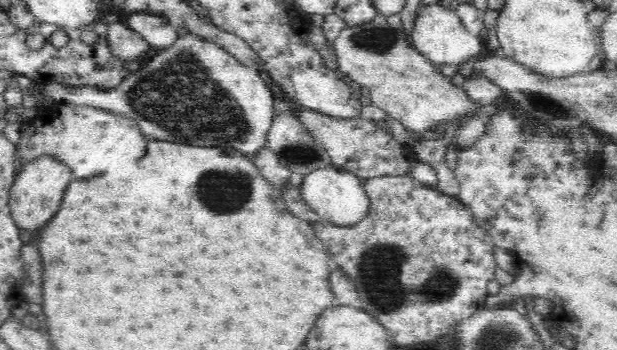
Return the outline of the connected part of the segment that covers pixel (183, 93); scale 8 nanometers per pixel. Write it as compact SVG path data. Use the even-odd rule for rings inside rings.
M182 34L177 41L154 54L147 65L126 76L116 88L101 91L96 87L67 87L57 82L36 82L36 93L54 99L55 103L84 105L104 109L113 116L123 116L134 121L139 131L153 140L185 143L199 147L234 149L253 160L257 151L267 149L267 135L277 117L273 93L259 76L257 69L244 66L234 55L218 45L209 43L196 35Z

